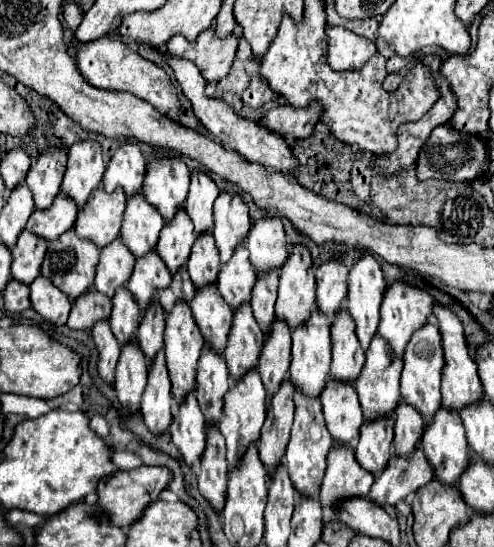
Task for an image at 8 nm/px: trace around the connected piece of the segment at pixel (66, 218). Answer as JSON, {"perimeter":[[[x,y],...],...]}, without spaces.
{"perimeter":[[[58,196],[56,204],[52,204],[52,208],[48,208],[46,212],[36,212],[36,210],[32,212],[26,230],[44,238],[46,242],[54,242],[60,234],[74,228],[76,216],[78,216],[76,204]]]}

